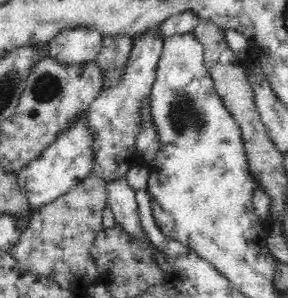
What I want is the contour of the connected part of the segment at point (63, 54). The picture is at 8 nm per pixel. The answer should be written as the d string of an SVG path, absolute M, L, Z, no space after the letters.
M86 27L65 29L48 43L49 56L65 65L95 62L102 51L104 38L100 31L88 30Z

